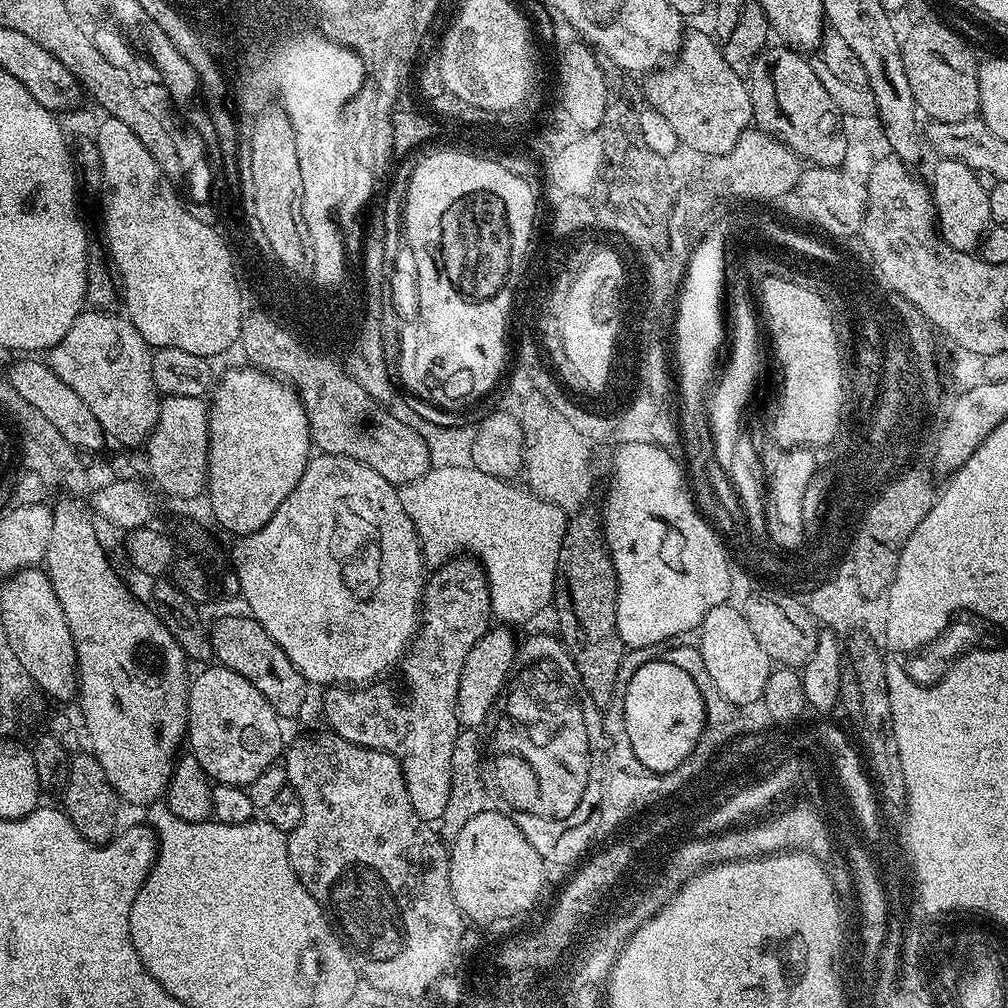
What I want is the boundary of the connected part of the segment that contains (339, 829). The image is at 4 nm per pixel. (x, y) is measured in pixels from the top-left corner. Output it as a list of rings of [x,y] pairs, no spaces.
[[[331,730],[323,731],[316,732],[313,736],[300,736],[293,744],[291,741],[282,756],[282,763],[288,775],[288,787],[296,791],[298,798],[302,798],[302,822],[298,822],[294,831],[287,833],[290,866],[294,866],[294,874],[298,874],[302,886],[308,888],[320,907],[325,912],[334,908],[338,916],[346,921],[345,929],[352,934],[352,938],[358,944],[362,944],[362,948],[366,946],[370,954],[378,956],[359,960],[364,972],[375,981],[375,984],[380,988],[392,988],[392,992],[420,992],[420,988],[424,988],[424,984],[428,984],[428,980],[432,980],[432,976],[436,976],[436,972],[440,972],[440,968],[444,968],[444,964],[452,960],[452,952],[456,952],[456,940],[460,940],[460,934],[466,928],[466,917],[456,904],[450,886],[449,845],[442,839],[441,833],[437,829],[436,833],[432,829],[435,827],[429,821],[423,820],[414,810],[414,806],[410,806],[410,794],[406,790],[404,771],[400,769],[400,762],[395,756],[389,752],[379,752],[350,742]]]

